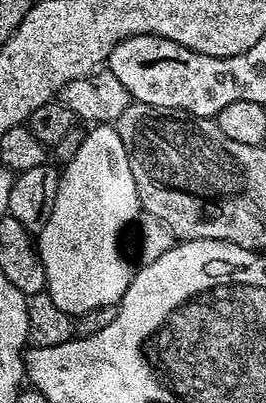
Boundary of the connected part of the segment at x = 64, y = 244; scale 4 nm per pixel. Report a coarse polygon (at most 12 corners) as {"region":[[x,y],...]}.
{"region":[[111,123],[83,134],[37,233],[45,292],[118,306],[139,188]]}

